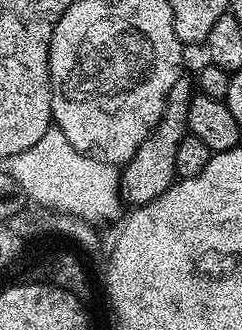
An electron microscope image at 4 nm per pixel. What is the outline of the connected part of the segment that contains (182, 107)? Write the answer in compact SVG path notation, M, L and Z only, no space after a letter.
M183 75L176 79L172 91L168 91L168 99L164 107L164 115L158 126L140 143L136 155L121 166L120 169L120 192L123 202L127 206L137 207L152 203L176 180L176 150L180 147L180 139L188 136L188 103L195 95L196 85L189 76Z

